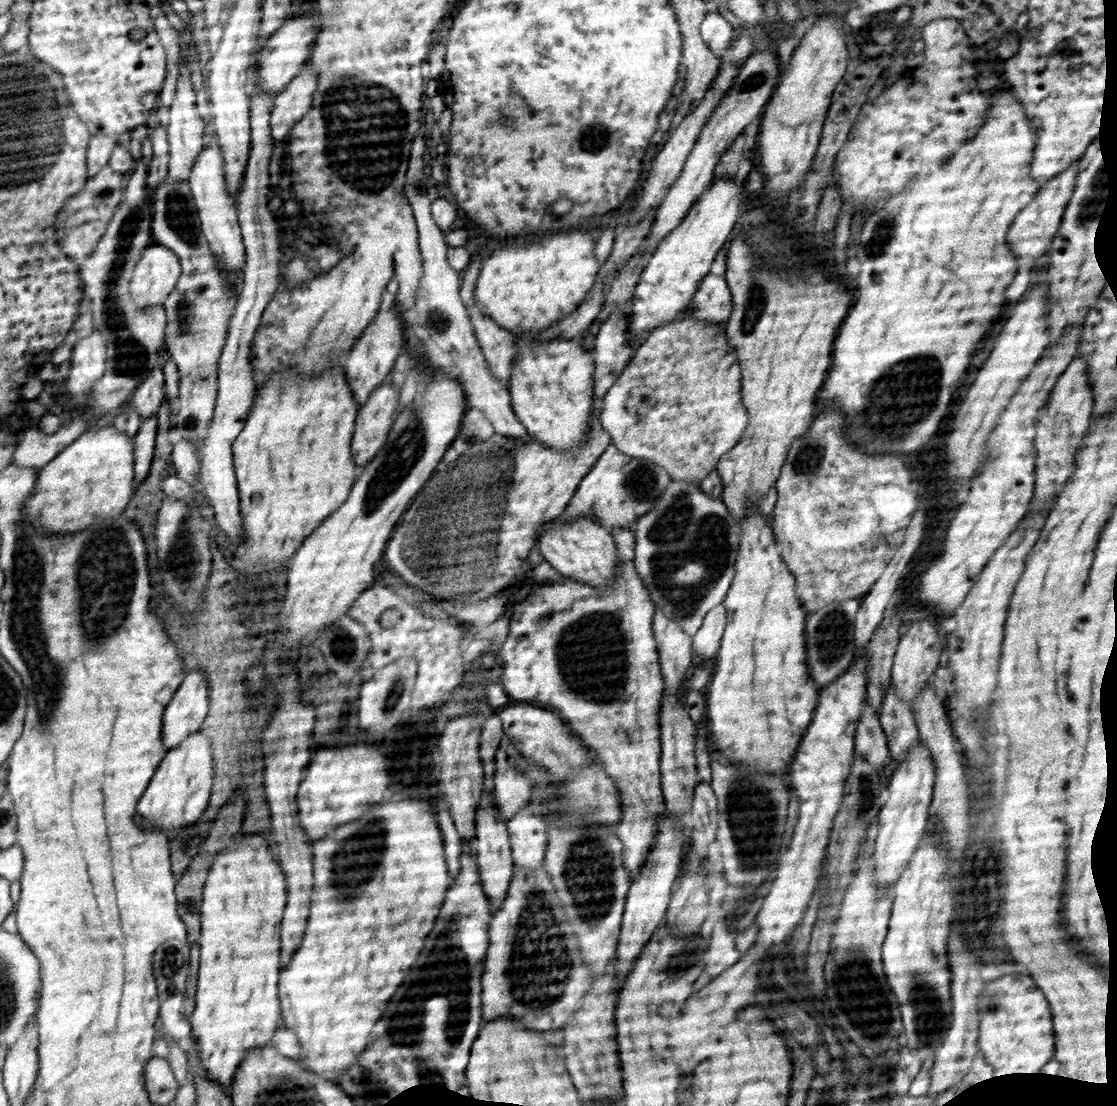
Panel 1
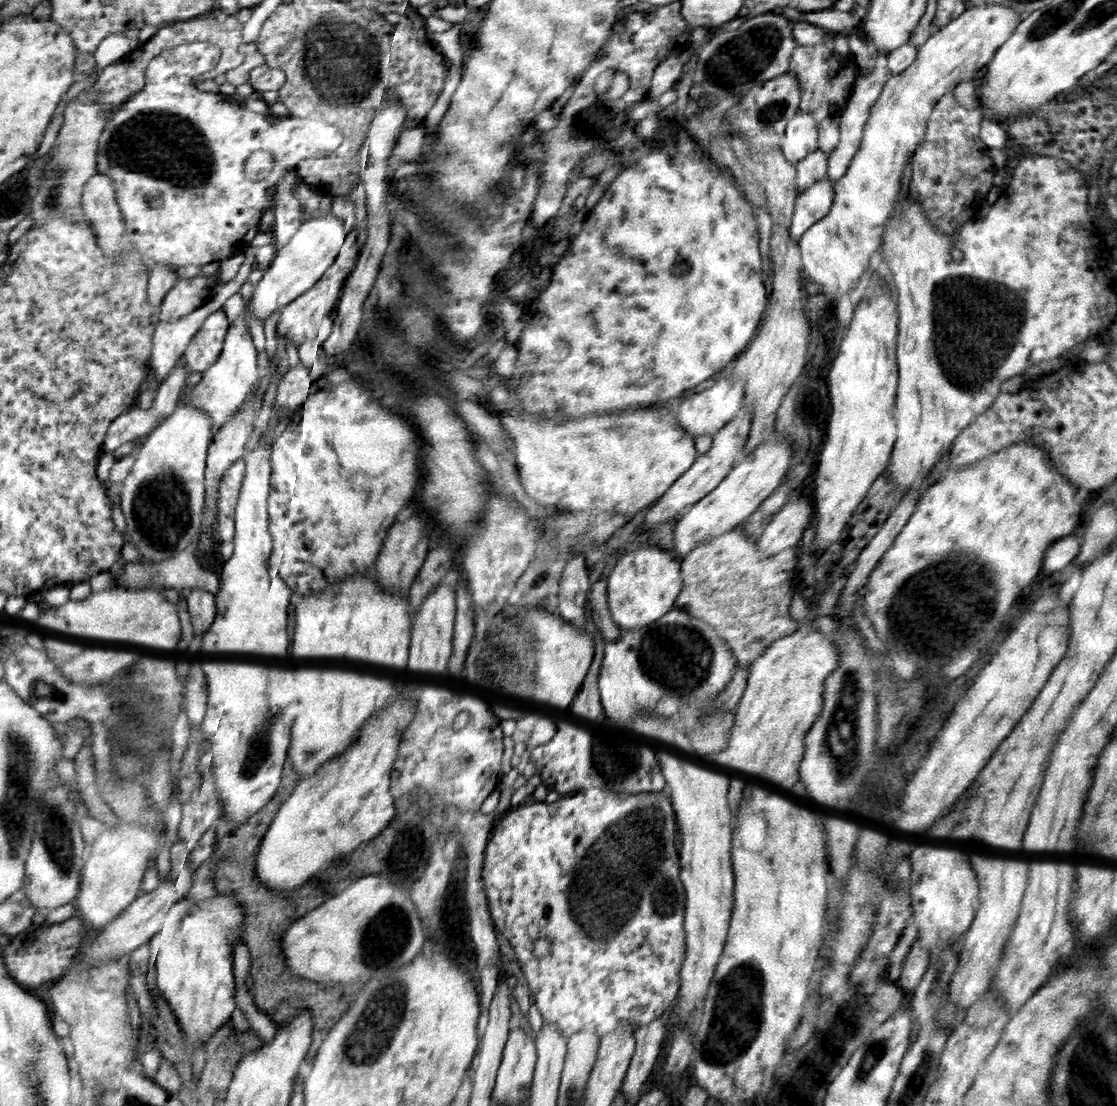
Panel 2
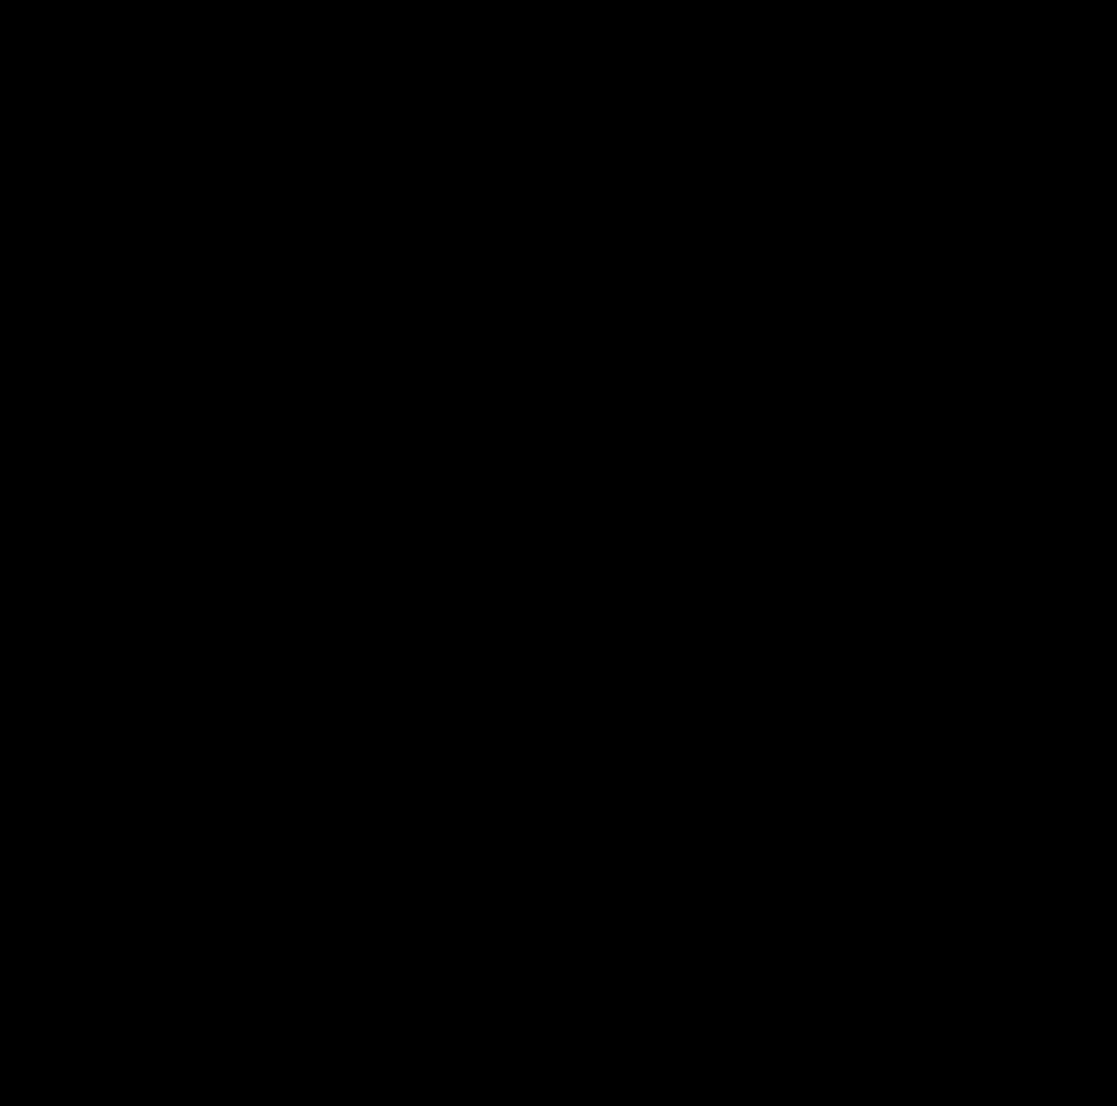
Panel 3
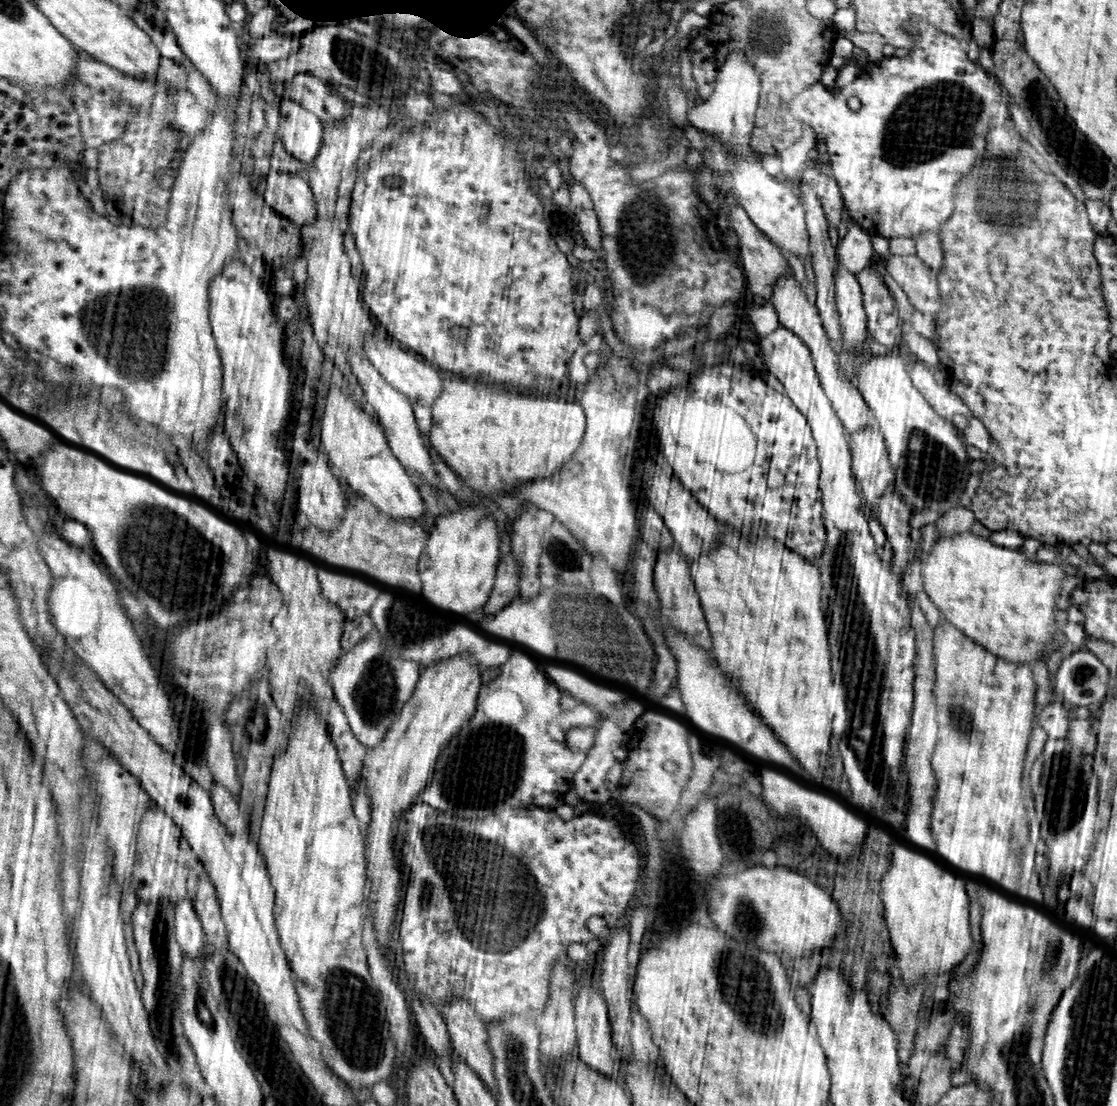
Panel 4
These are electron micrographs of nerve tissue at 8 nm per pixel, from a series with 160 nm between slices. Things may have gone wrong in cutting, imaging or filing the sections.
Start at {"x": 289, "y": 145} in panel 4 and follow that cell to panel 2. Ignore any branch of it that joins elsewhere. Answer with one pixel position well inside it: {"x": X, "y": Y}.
{"x": 801, "y": 136}

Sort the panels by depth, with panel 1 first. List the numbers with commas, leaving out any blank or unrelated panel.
1, 4, 2

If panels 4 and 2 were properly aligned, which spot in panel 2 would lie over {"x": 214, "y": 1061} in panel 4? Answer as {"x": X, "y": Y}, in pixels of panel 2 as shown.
{"x": 880, "y": 1069}

